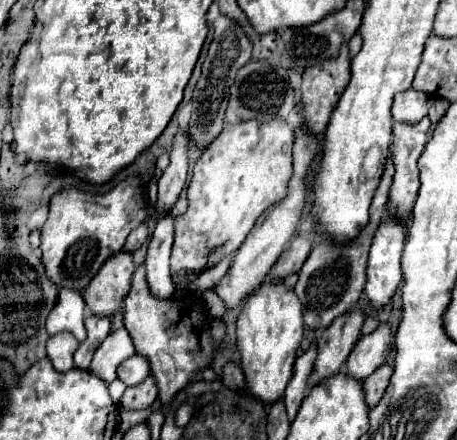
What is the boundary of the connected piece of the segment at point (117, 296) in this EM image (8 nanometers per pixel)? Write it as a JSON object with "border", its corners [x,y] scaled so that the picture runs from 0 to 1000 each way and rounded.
{"border":[[[265,573],[239,586],[239,595],[212,618],[212,632],[195,645],[195,659],[186,659],[182,677],[190,705],[208,718],[247,723],[269,700],[269,682],[287,659],[291,618],[295,600],[287,577]]]}

